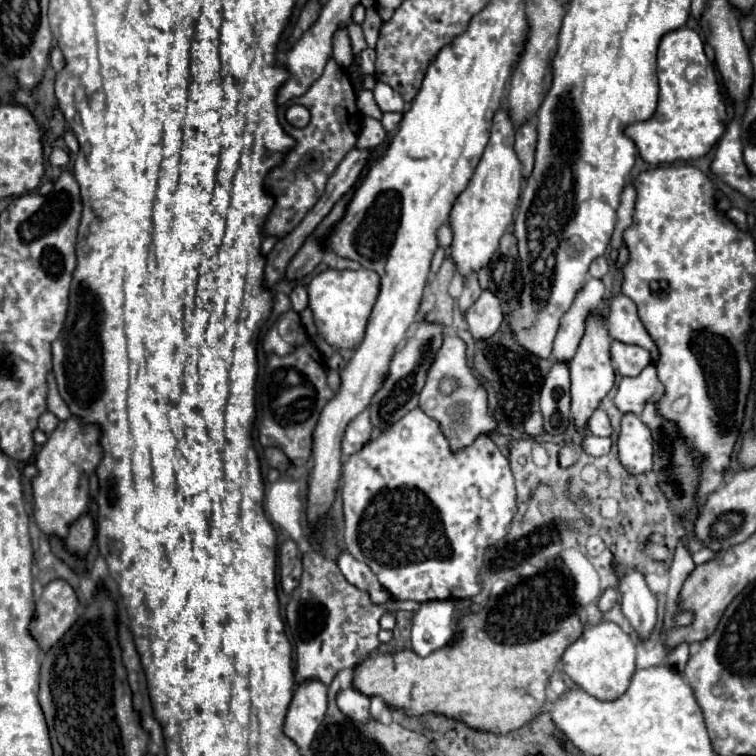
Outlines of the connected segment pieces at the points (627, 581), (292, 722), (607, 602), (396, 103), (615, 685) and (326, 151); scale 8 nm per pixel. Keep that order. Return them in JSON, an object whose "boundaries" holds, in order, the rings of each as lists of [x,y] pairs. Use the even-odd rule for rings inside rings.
{"boundaries":[[[[639,571],[627,573],[619,581],[619,589],[623,591],[623,613],[629,619],[635,635],[639,639],[649,639],[657,623],[657,599],[647,587],[645,577]]],[[[317,679],[299,683],[285,719],[285,735],[291,737],[303,751],[309,749],[317,727],[327,711],[327,685]]],[[[605,589],[605,591],[603,591],[603,595],[601,595],[601,597],[599,597],[599,601],[597,601],[597,607],[599,607],[601,611],[609,611],[615,603],[617,603],[615,589]]],[[[377,81],[375,89],[373,89],[373,95],[375,95],[375,101],[377,101],[377,107],[387,113],[387,111],[397,111],[397,113],[403,113],[403,107],[405,107],[405,101],[403,97],[391,89],[387,83],[381,83]]],[[[601,621],[597,625],[585,627],[583,635],[567,647],[563,653],[563,671],[589,695],[611,701],[621,697],[635,673],[635,643],[631,637],[613,621]]],[[[333,59],[325,65],[325,75],[321,75],[317,83],[309,87],[307,99],[293,99],[291,105],[295,103],[305,105],[309,109],[311,121],[307,127],[297,129],[285,121],[285,109],[289,107],[289,103],[285,107],[279,107],[279,123],[285,129],[285,133],[289,133],[295,139],[295,147],[283,159],[285,173],[269,171],[265,179],[265,189],[275,199],[275,207],[265,221],[263,233],[277,239],[283,239],[289,231],[293,231],[307,215],[307,211],[311,211],[311,207],[323,195],[327,179],[341,163],[341,159],[355,147],[363,119],[357,109],[357,93],[353,89],[351,77],[347,75],[347,69],[337,65]]]]}

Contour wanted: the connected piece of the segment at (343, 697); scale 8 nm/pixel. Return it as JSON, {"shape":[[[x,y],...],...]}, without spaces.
{"shape":[[[353,687],[339,693],[337,707],[343,711],[343,715],[347,715],[349,719],[355,719],[357,723],[367,723],[367,719],[371,719],[371,715],[369,715],[369,699],[363,693],[355,691]]]}

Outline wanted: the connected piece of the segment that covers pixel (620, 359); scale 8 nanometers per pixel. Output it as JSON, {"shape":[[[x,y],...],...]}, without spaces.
{"shape":[[[613,341],[611,359],[623,377],[635,377],[639,375],[639,371],[643,371],[643,367],[651,363],[647,349],[637,345],[625,345],[621,341]]]}

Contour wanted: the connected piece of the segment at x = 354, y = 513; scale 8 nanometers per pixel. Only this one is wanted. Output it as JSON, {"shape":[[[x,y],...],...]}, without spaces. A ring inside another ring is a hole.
{"shape":[[[415,407],[401,421],[397,421],[393,427],[383,431],[379,437],[367,441],[361,451],[357,451],[349,459],[345,459],[345,463],[343,463],[343,513],[345,513],[343,535],[345,535],[347,551],[355,559],[369,565],[369,569],[375,573],[375,577],[379,579],[383,589],[387,589],[395,601],[409,601],[411,599],[411,601],[425,603],[425,601],[433,601],[433,599],[471,599],[483,589],[483,581],[481,581],[479,571],[481,571],[487,547],[499,543],[499,539],[503,539],[507,535],[507,531],[511,527],[511,519],[517,513],[515,483],[513,483],[513,475],[511,475],[511,467],[509,467],[507,457],[497,449],[497,445],[489,437],[479,437],[465,451],[451,453],[449,443],[439,429],[439,423],[435,419],[427,417],[419,407]]]}

